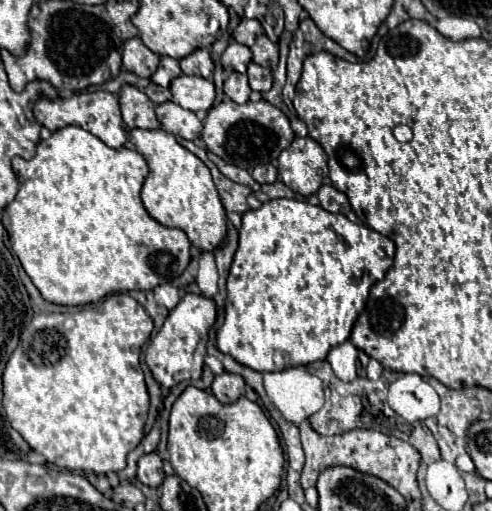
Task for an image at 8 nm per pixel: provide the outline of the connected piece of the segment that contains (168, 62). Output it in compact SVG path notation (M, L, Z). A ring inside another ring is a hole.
M161 56L161 66L167 70L167 74L169 74L171 78L177 78L177 76L181 76L179 60L175 60L175 58L169 58L169 56Z

